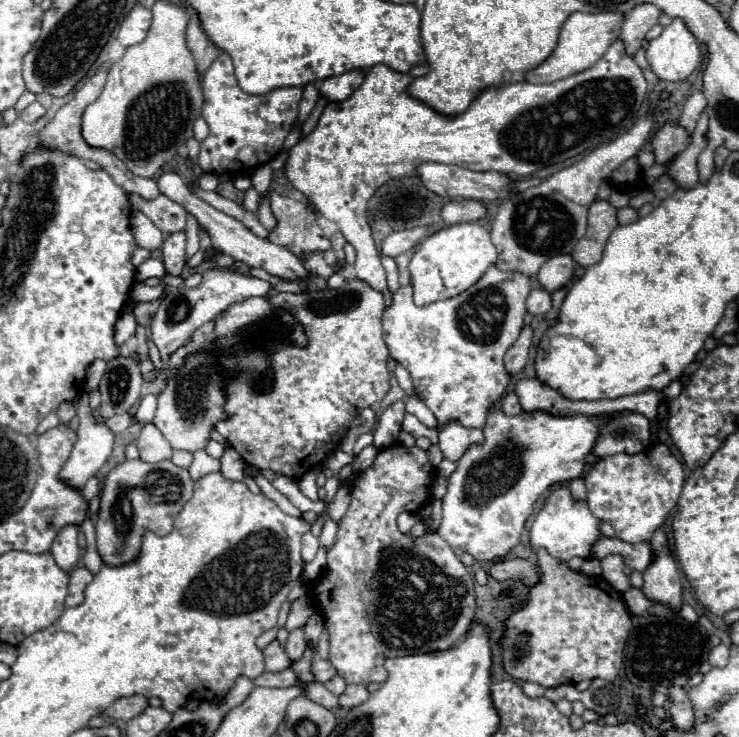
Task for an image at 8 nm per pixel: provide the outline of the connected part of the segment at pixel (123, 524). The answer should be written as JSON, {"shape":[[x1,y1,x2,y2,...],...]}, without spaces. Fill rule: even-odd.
{"shape":[[126,460,122,464,118,464,114,470,110,470,104,480,104,490,100,492,100,512,96,516,96,550,102,558,102,562,106,566,130,564,140,554,144,532,152,530,158,536,166,536,174,526,174,518,184,508,184,504,190,500,192,488,194,488,194,482,192,482,188,470,174,466,170,460,162,460,158,464,148,464,142,460],[150,472,156,472,158,480,148,486,146,478]]}

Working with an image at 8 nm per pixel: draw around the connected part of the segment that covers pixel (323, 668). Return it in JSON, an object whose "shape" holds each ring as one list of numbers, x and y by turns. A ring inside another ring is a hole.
{"shape":[[318,658,318,660,314,660,314,664,312,664,312,674,316,676,316,682,328,682,330,678,334,678,338,672,336,672,336,668,328,662,328,660,322,660,322,658]]}

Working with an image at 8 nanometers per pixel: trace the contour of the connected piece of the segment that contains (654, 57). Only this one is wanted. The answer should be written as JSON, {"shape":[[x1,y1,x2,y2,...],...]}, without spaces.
{"shape":[[676,18,664,32,650,40,646,50,648,64,660,80,676,82,688,78,700,64,700,44,686,24]]}

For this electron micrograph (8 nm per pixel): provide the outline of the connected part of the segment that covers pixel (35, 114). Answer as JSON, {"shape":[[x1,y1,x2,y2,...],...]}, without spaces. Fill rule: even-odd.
{"shape":[[32,102,20,116,22,116,22,120,26,120,26,122,36,122,36,120,40,120,44,114,46,114,46,108,44,108,40,102]]}

